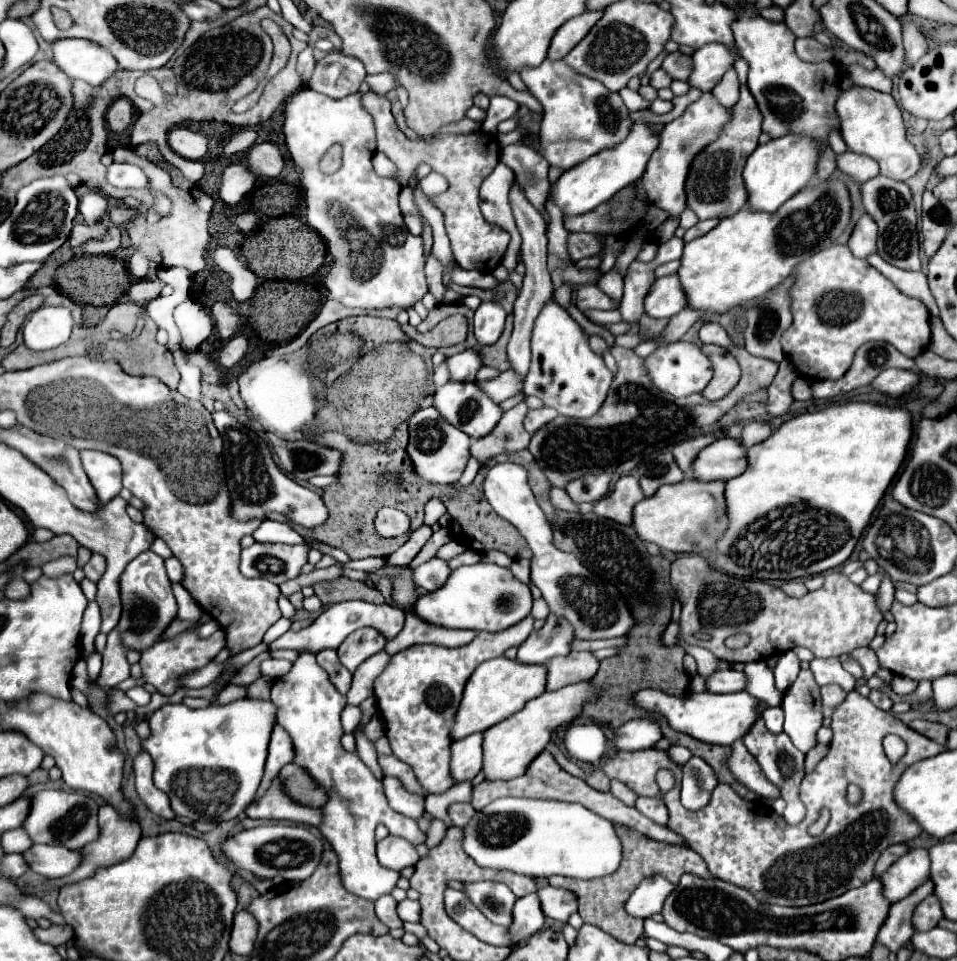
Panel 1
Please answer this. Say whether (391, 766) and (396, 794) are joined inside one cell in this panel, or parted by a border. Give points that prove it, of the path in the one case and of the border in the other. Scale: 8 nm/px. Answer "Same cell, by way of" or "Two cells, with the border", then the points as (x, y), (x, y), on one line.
Two cells, with the border (384, 776), (395, 776), (396, 779), (400, 780), (400, 783), (403, 783), (403, 786), (409, 792), (425, 796)

